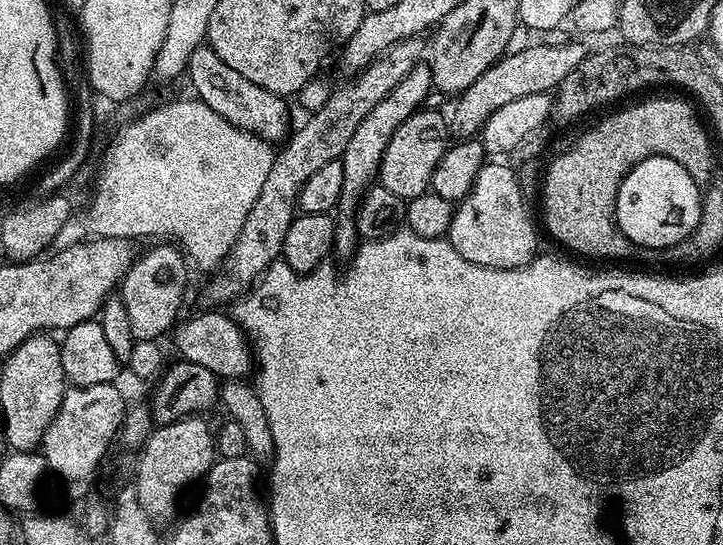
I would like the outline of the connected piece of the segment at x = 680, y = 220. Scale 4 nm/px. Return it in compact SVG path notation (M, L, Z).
M651 156L628 171L616 199L616 225L634 246L670 250L700 225L702 188L674 158Z

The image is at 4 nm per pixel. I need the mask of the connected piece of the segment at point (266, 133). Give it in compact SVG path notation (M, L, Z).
M201 46L190 54L186 80L192 83L195 99L200 100L214 114L222 114L226 122L238 126L247 132L253 132L254 135L262 137L269 142L283 141L289 135L288 128L288 104L289 101L283 96L274 94L270 90L262 90L262 86L254 86L254 82L249 82L238 74L238 70L230 70L218 54L207 46Z

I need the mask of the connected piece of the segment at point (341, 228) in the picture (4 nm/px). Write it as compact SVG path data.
M424 62L416 64L414 70L410 70L410 74L406 74L406 78L402 78L402 82L398 82L398 86L394 86L394 90L390 90L390 94L386 94L386 98L382 98L382 102L378 102L374 110L370 110L370 114L366 114L358 130L354 130L350 142L346 142L346 150L339 158L342 162L342 190L340 200L335 206L335 211L340 212L340 216L335 217L336 243L334 245L335 251L337 253L340 251L344 258L351 257L358 247L356 215L365 192L377 183L382 154L386 154L386 146L390 146L390 138L394 138L394 130L398 130L398 126L406 122L406 118L421 111L423 104L420 103L427 98L428 92L432 91L431 67Z

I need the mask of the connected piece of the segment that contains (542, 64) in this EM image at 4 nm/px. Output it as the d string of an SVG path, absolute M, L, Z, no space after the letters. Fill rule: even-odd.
M572 40L569 44L536 44L536 42L532 42L529 43L526 50L520 51L518 54L501 56L494 66L490 66L490 70L486 70L486 74L482 74L482 78L478 78L478 82L474 82L467 90L455 97L456 105L452 108L452 116L450 112L451 135L456 138L475 137L483 129L490 114L494 114L494 110L498 110L500 106L506 106L506 102L514 102L514 98L526 98L526 94L551 93L560 87L566 74L570 74L578 68L589 54L589 49L584 49L578 41Z

